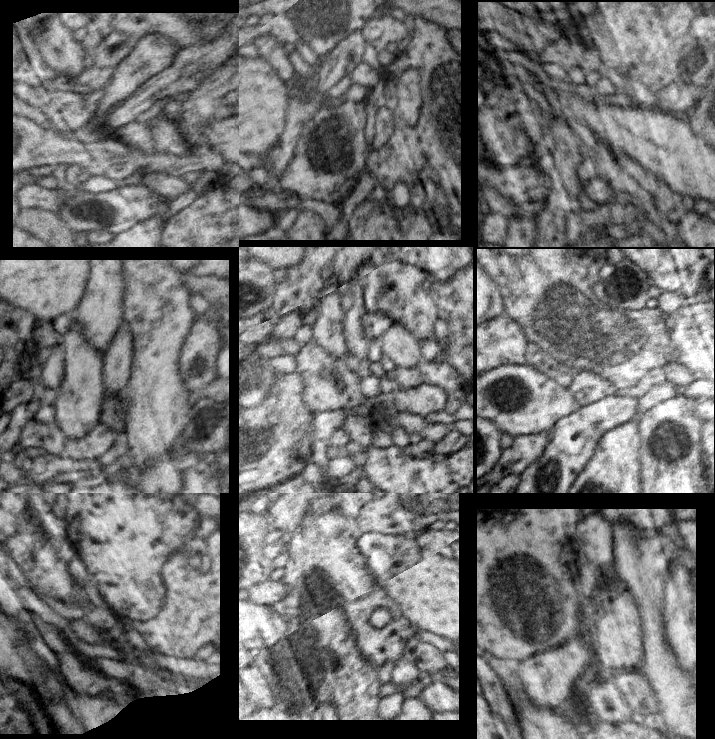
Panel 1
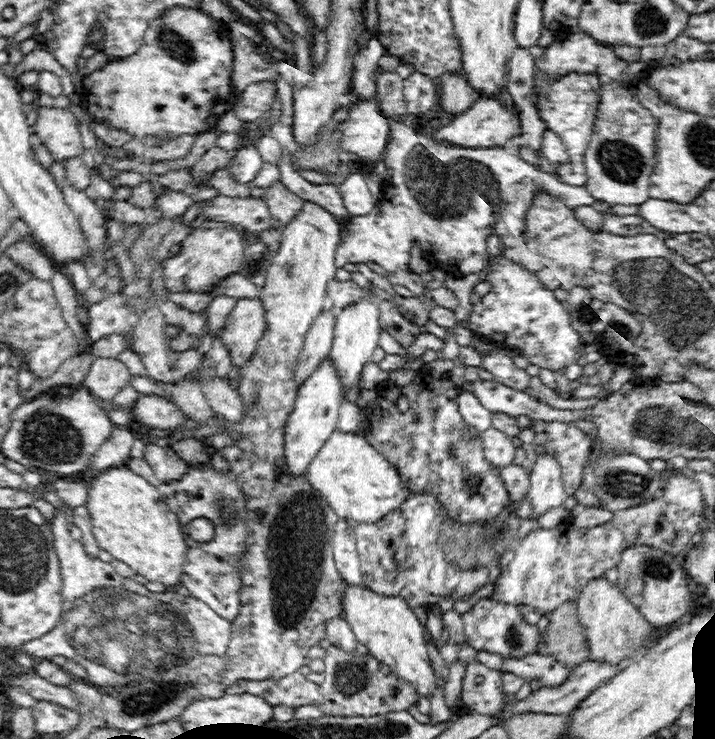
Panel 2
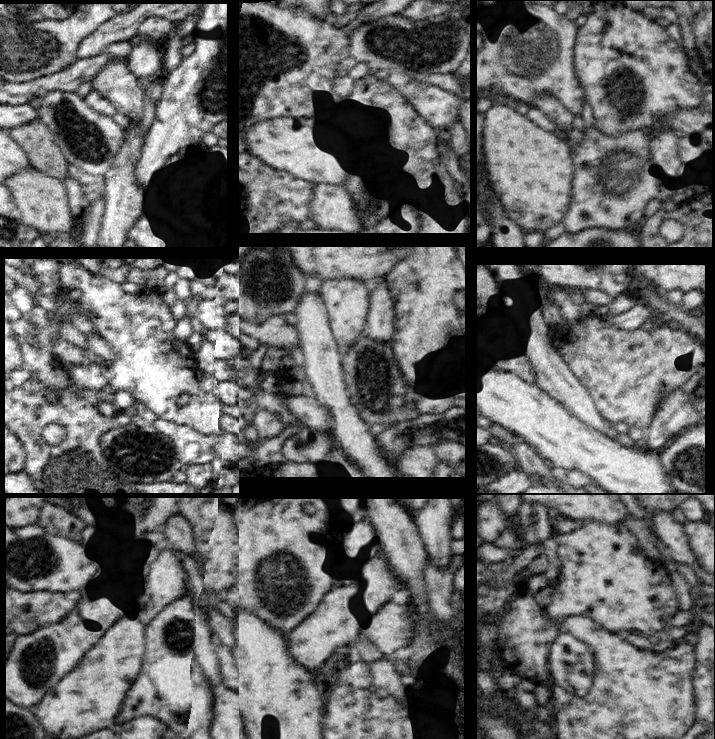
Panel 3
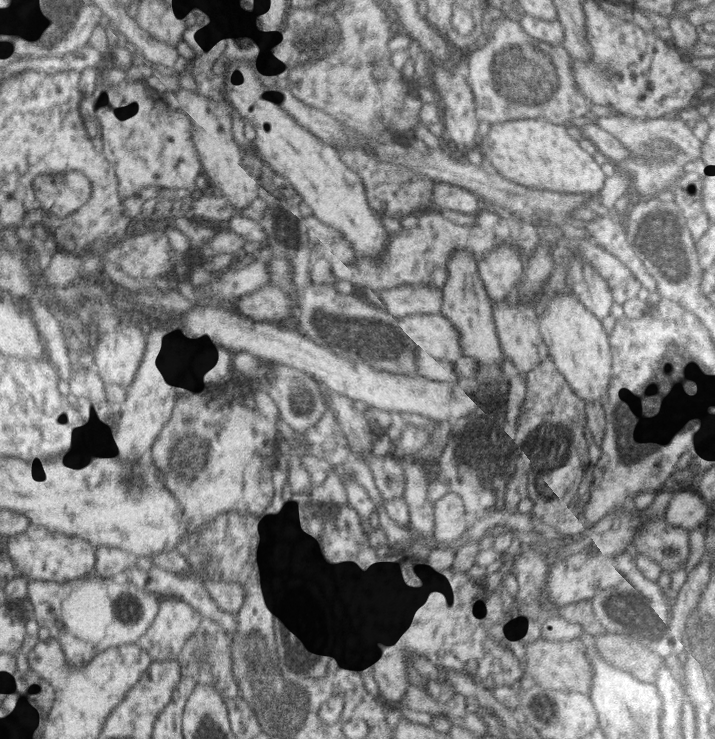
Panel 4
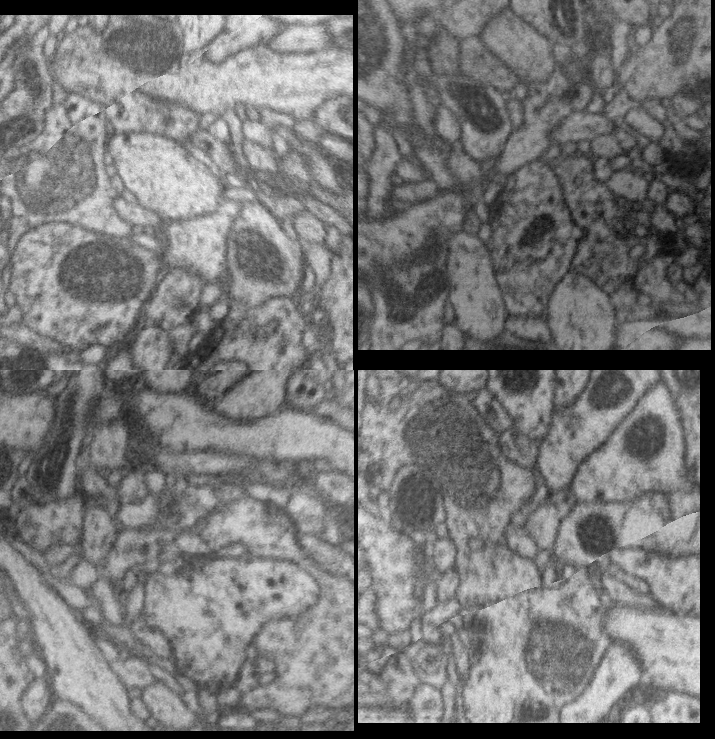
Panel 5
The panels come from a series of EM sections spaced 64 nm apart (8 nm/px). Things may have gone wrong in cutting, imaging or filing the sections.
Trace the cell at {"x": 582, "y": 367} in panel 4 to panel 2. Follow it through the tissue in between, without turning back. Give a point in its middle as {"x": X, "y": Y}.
{"x": 389, "y": 632}

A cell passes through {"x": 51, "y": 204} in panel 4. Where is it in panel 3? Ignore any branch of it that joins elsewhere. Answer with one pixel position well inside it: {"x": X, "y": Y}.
{"x": 570, "y": 663}

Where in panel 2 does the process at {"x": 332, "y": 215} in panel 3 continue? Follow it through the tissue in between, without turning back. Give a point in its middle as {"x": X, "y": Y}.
{"x": 347, "y": 561}

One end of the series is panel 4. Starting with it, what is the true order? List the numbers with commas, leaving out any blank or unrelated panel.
4, 3, 5, 1, 2

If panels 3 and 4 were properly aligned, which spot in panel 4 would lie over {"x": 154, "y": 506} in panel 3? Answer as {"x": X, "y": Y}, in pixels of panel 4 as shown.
{"x": 246, "y": 620}

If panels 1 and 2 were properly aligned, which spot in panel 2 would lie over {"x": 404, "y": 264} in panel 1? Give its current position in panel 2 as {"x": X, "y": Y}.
{"x": 458, "y": 521}

